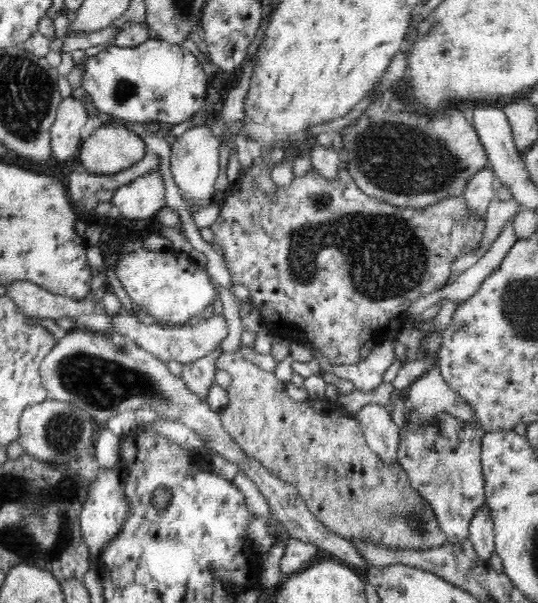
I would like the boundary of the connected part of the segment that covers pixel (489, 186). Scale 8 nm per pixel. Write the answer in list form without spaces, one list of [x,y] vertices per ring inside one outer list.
[[[490,166],[478,170],[470,180],[463,192],[463,199],[467,210],[473,214],[483,214],[495,197],[495,186],[497,180]]]

